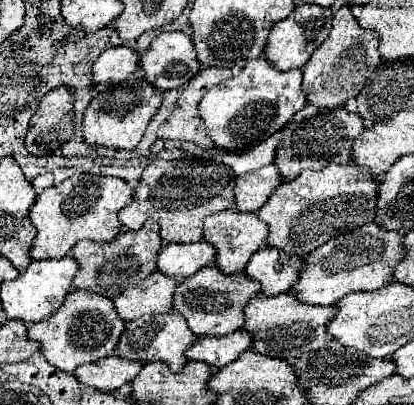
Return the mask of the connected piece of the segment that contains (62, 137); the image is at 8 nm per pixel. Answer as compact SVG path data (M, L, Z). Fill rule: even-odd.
M58 87L50 91L30 119L26 133L26 149L32 155L52 155L74 135L74 89Z

